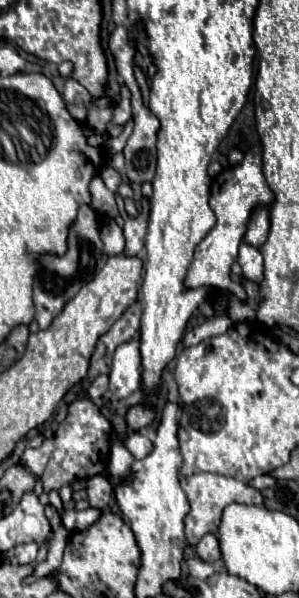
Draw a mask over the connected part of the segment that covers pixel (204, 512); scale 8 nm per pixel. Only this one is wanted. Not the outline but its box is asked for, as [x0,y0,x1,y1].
[180,474,264,546]

